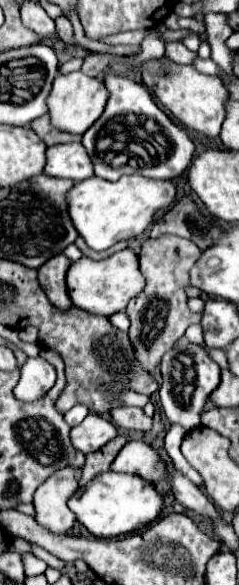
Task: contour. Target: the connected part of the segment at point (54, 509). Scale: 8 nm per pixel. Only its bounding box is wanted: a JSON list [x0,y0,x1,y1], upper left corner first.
[36,468,78,534]

